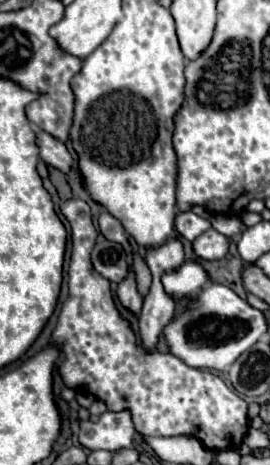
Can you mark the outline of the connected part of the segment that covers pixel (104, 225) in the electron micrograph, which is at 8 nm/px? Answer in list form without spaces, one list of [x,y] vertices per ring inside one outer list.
[[[103,212],[103,214],[99,216],[99,230],[103,232],[103,236],[105,236],[107,240],[113,240],[113,242],[123,244],[125,250],[127,250],[127,254],[129,254],[129,262],[131,262],[131,248],[129,248],[129,242],[127,242],[127,236],[125,236],[125,230],[123,230],[121,222],[119,222],[117,218],[113,218],[111,214]]]

